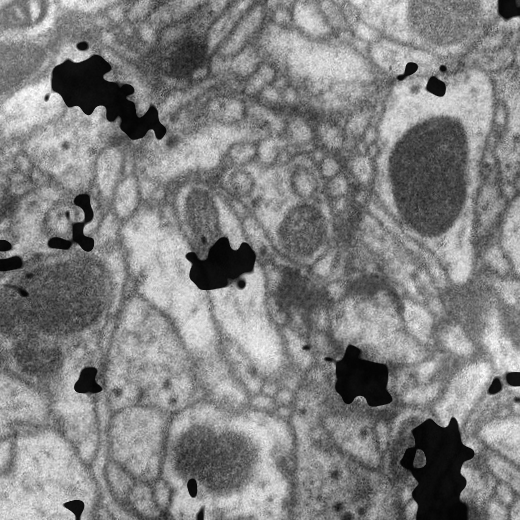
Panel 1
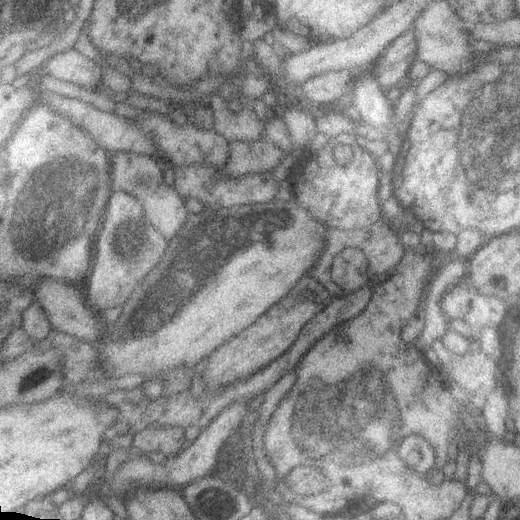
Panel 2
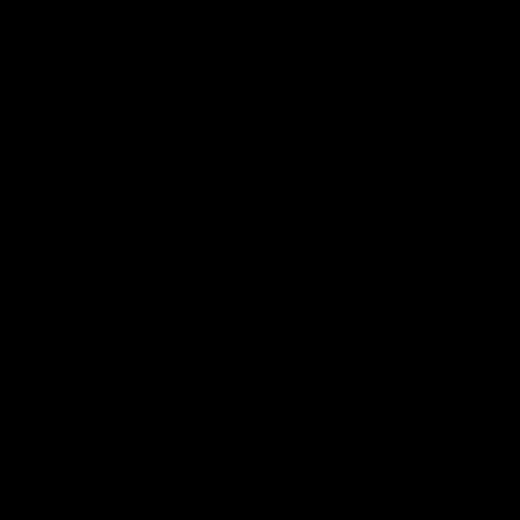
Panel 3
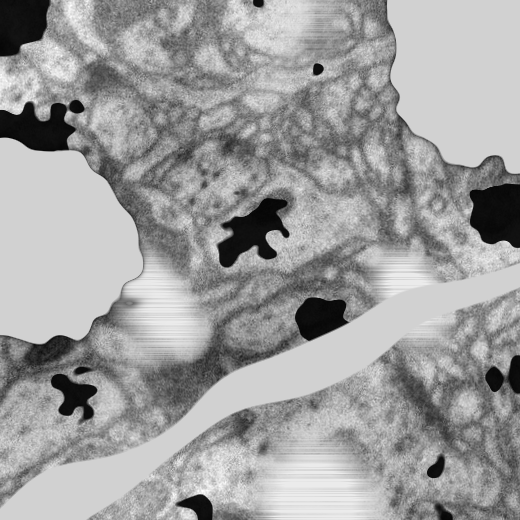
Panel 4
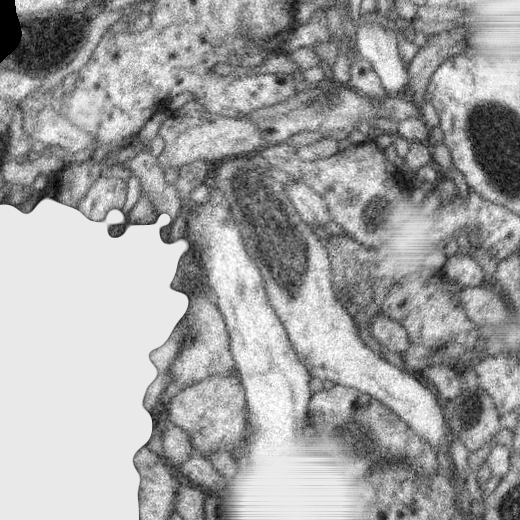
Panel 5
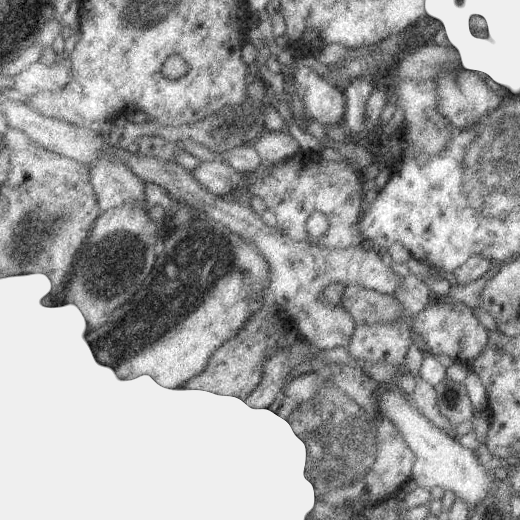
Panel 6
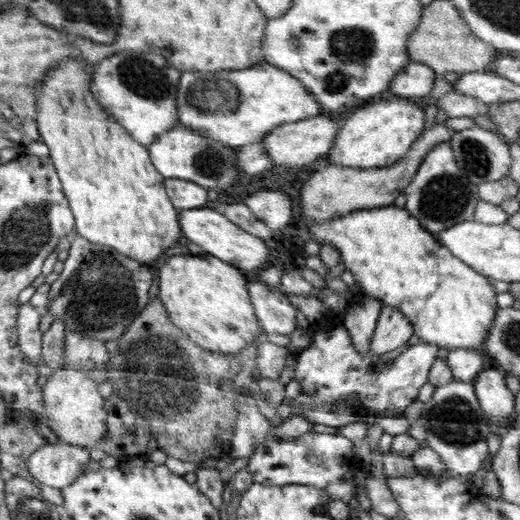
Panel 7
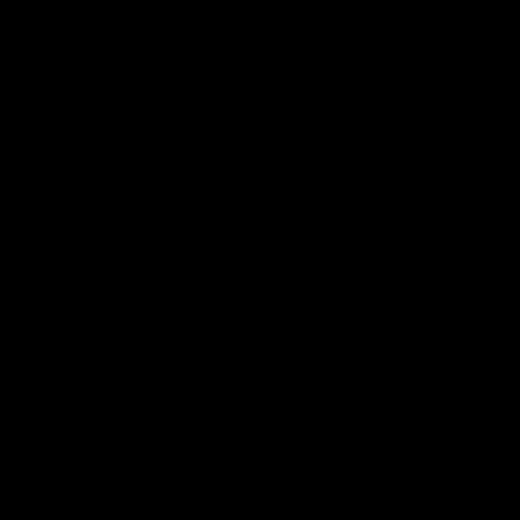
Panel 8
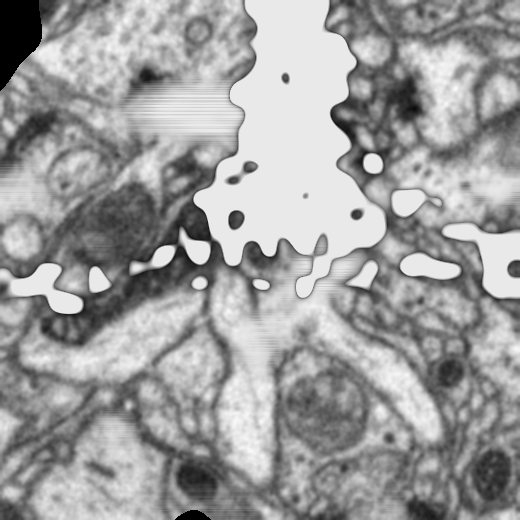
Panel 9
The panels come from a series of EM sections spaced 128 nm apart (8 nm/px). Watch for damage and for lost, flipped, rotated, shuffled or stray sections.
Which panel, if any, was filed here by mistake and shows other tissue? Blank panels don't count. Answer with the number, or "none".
7

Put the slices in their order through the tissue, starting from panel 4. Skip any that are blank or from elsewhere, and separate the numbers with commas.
4, 2, 6, 9, 5, 1

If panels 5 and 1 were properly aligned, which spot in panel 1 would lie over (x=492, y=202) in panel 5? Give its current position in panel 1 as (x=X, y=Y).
(x=411, y=227)

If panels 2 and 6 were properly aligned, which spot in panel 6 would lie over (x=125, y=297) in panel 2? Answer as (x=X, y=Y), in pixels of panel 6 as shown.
(x=109, y=315)

